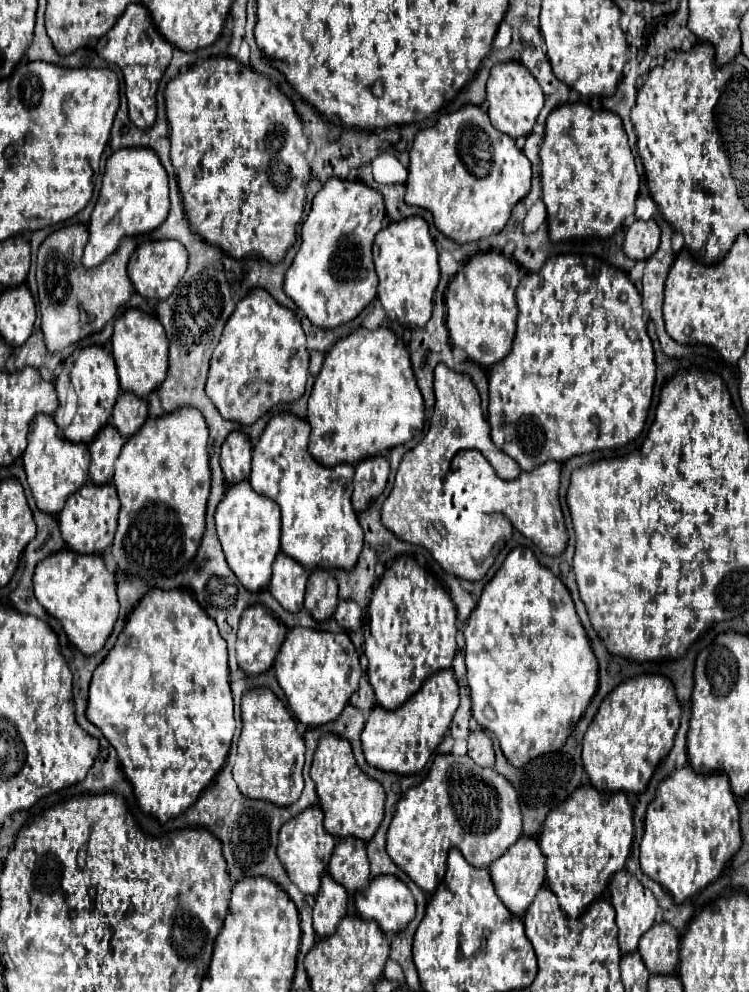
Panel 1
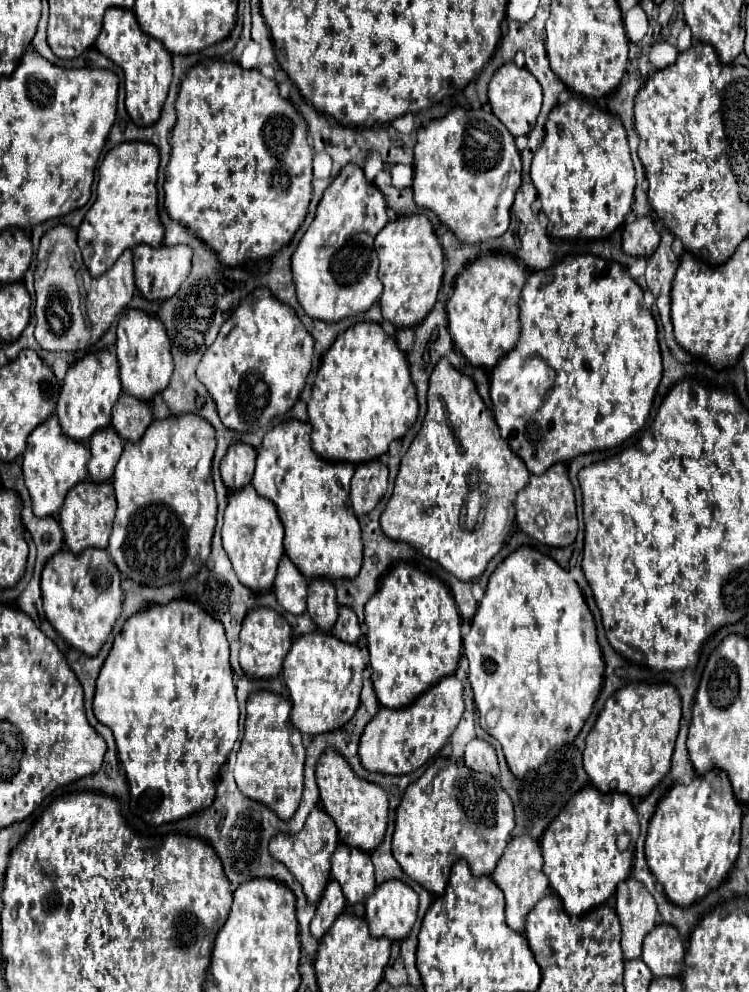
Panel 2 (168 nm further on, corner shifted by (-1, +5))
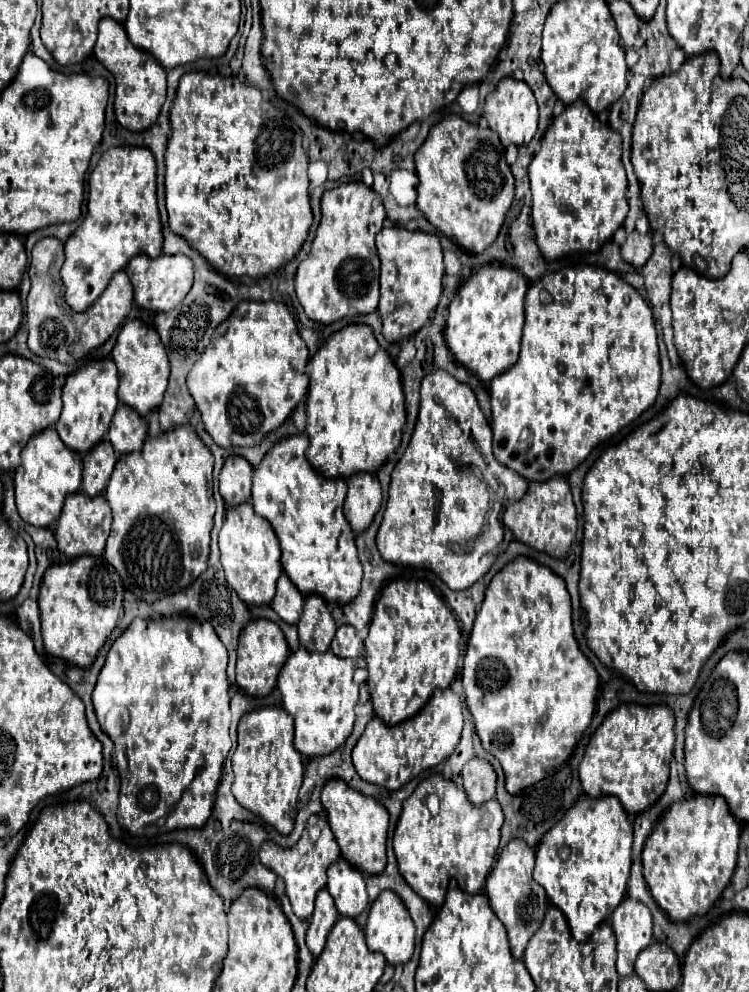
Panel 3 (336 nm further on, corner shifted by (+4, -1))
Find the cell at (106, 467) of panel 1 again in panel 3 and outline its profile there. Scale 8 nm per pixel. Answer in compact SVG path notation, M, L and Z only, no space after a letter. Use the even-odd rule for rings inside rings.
M108 440L96 444L88 454L82 458L84 472L82 472L82 490L88 496L98 496L104 492L108 478L116 464L116 452Z

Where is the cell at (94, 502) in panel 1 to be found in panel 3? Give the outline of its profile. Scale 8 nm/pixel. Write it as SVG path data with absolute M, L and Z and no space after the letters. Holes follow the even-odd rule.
M82 490L74 492L74 496L66 496L66 504L58 518L58 528L56 528L58 550L66 558L76 558L82 554L100 556L106 548L110 524L112 524L112 514L104 496L86 496L86 492Z

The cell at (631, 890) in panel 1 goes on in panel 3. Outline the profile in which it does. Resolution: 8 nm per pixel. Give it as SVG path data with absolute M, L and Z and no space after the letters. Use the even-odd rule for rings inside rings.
M628 896L622 900L622 904L618 904L618 908L612 912L612 928L616 934L616 952L618 952L618 974L620 976L628 976L634 972L634 962L636 956L652 942L652 916L650 910L644 908L644 904L640 900L630 900Z

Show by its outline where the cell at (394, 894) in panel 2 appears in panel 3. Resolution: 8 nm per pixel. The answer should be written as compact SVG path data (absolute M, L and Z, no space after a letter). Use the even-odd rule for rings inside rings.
M382 892L382 896L378 896L378 900L374 900L374 904L370 906L368 922L364 928L368 948L372 952L384 954L384 958L392 966L406 964L414 954L414 932L416 932L414 922L410 920L410 912L406 912L406 906L402 904L402 900L398 900L394 892Z

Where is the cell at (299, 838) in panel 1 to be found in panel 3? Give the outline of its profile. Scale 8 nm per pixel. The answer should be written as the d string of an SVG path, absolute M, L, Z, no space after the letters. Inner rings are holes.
M312 816L308 818L306 822L306 828L304 828L304 834L302 838L292 846L292 848L280 848L278 844L274 842L264 842L262 848L260 848L260 862L272 870L276 876L280 876L286 884L286 894L292 902L292 908L296 912L298 918L302 920L308 920L308 916L312 914L314 910L314 902L316 902L316 894L320 888L326 886L326 868L330 864L334 864L336 860L340 858L340 848L338 848L338 842L334 840L334 834L326 822L324 816ZM318 824L322 828L322 836L318 838L318 842L312 842L310 836L308 836L308 828Z

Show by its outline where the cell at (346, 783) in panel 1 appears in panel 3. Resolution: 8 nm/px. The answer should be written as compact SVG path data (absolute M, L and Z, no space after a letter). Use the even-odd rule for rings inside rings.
M328 780L322 788L320 802L328 812L328 824L342 850L342 858L360 868L364 874L378 874L386 866L386 836L388 836L388 812L372 796L352 790L344 780Z

